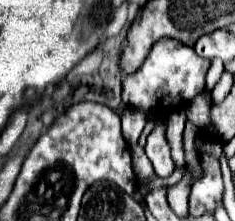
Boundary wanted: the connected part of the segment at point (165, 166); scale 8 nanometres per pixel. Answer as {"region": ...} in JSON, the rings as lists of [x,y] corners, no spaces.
{"region":[[[157,124],[157,128],[147,136],[147,144],[145,144],[145,152],[153,164],[153,170],[159,178],[167,178],[173,174],[175,164],[171,160],[171,152],[165,140],[165,126]]]}

